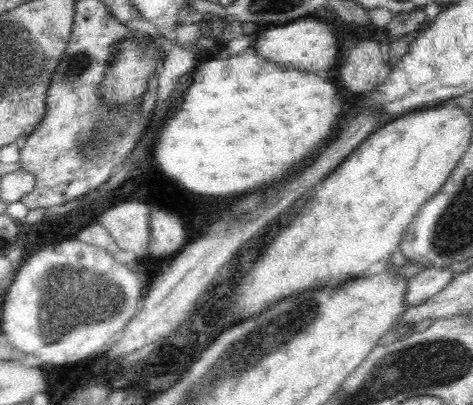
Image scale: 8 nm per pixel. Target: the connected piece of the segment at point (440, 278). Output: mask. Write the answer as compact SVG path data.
M422 268L407 280L404 304L408 307L418 306L435 294L444 290L445 286L454 278L449 268Z

